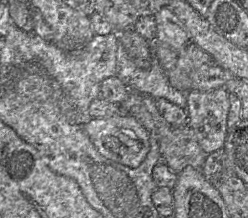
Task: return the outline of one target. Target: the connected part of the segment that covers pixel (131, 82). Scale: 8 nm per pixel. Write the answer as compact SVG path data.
M119 47L117 53L119 78L131 92L150 96L154 99L163 98L185 109L187 106L187 93L174 89L163 69L152 55L152 65L149 69L140 69Z

